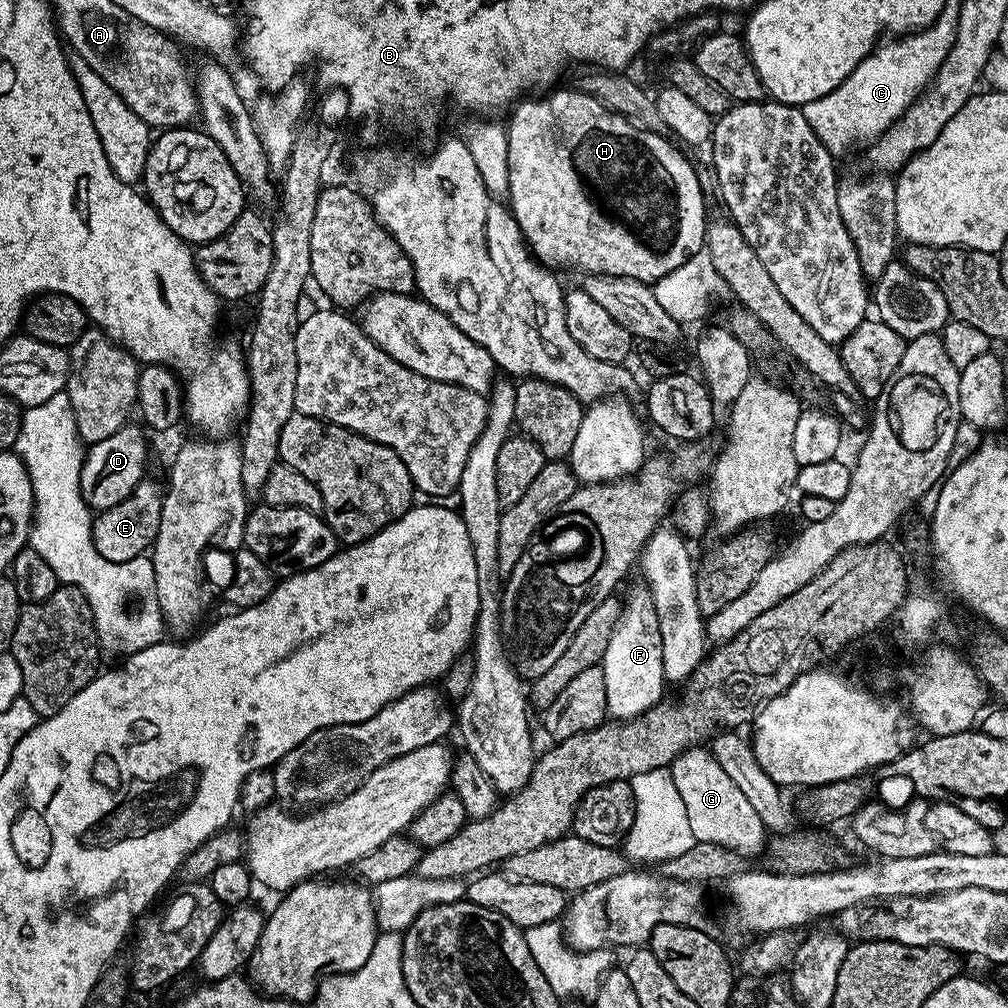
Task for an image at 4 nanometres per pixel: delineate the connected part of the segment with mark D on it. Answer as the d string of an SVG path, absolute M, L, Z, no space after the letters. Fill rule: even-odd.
M135 423L125 424L122 430L118 430L118 434L110 434L110 438L102 438L102 442L87 449L80 475L80 491L83 492L84 501L88 503L89 508L103 510L110 506L118 506L118 502L122 502L122 498L126 498L139 486L140 481L145 479L148 440L144 437L145 429L139 423Z

